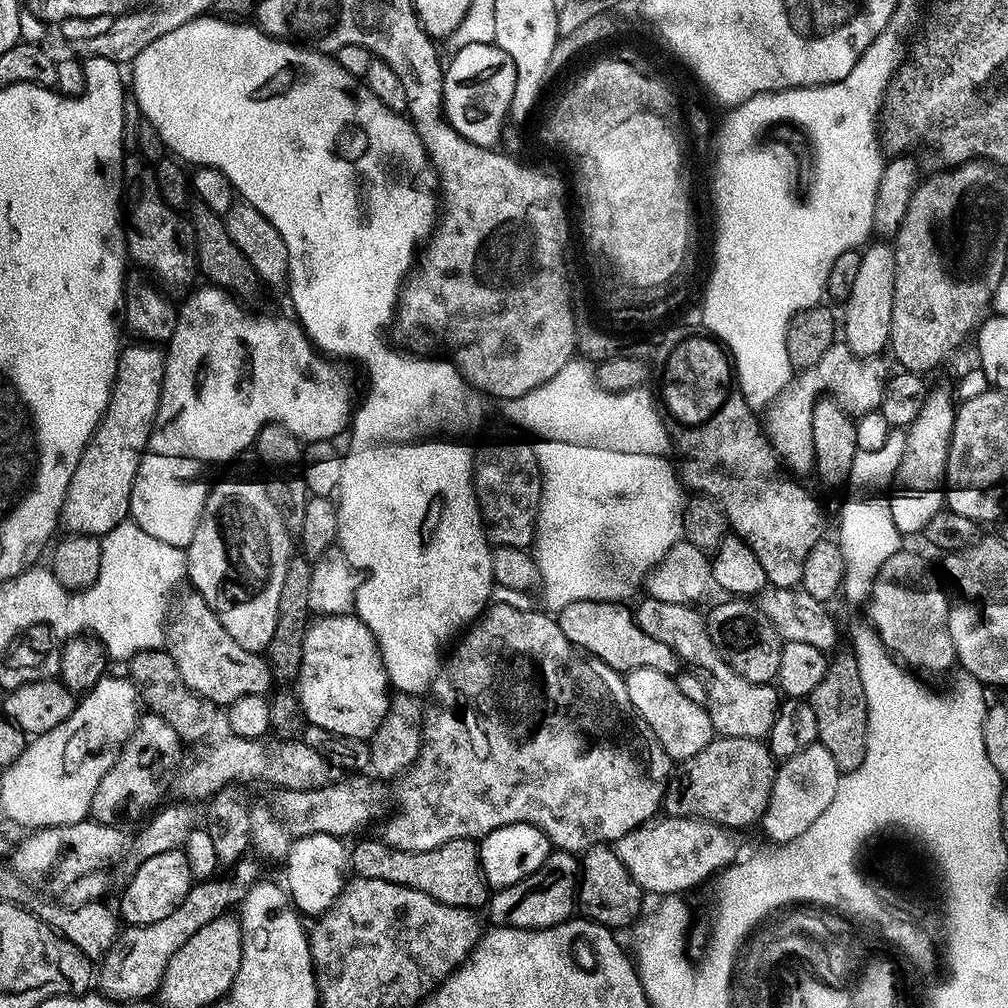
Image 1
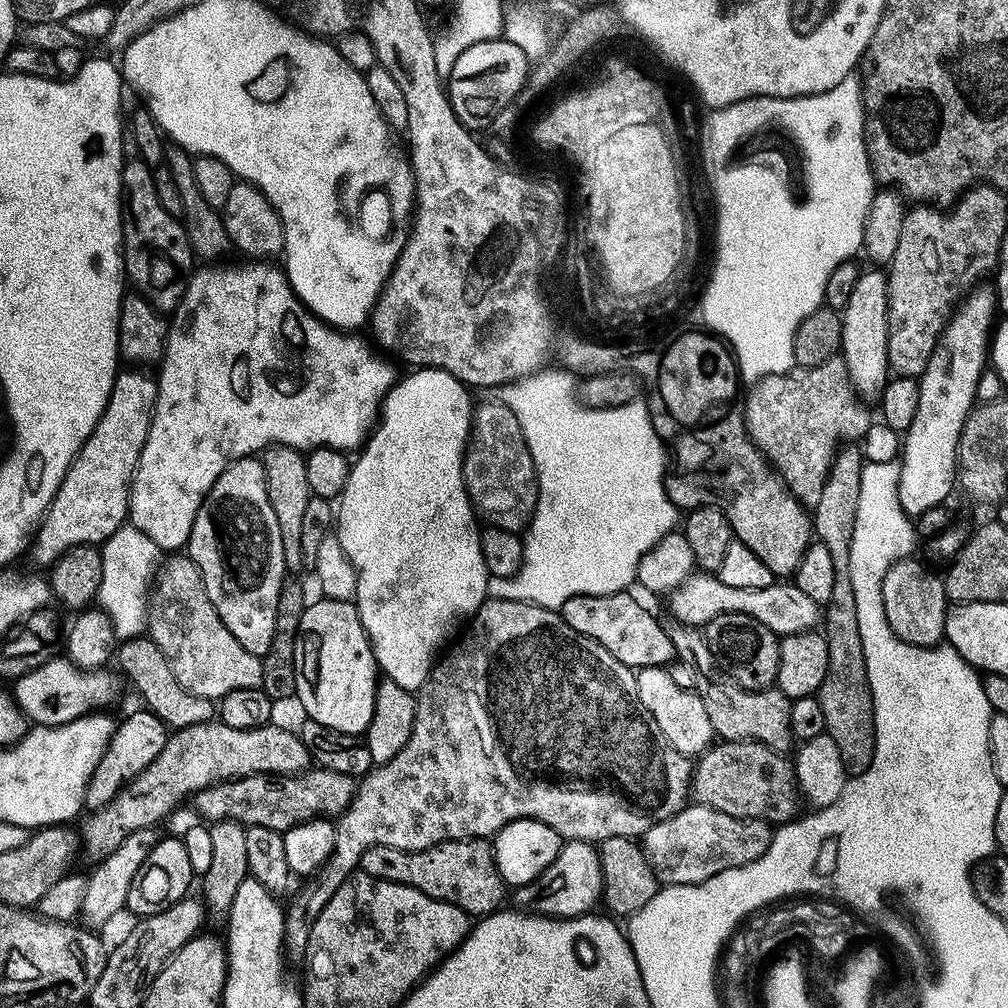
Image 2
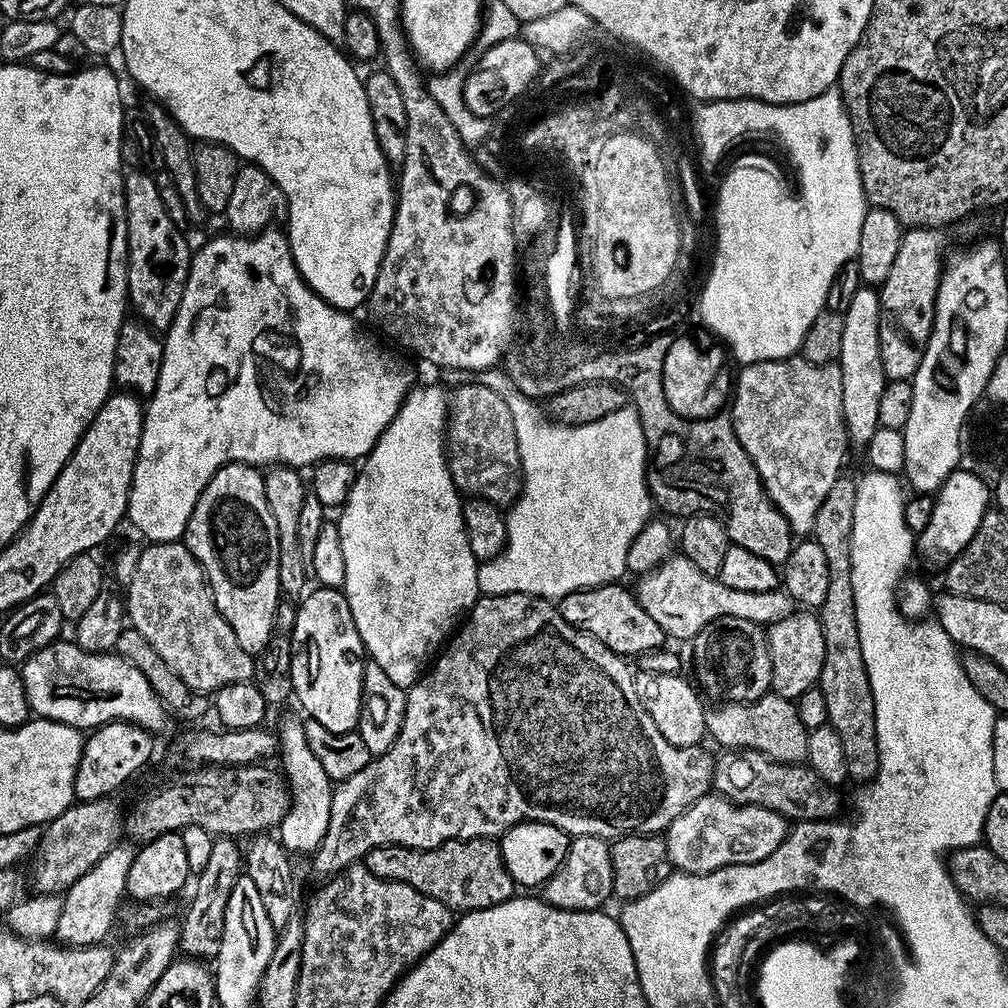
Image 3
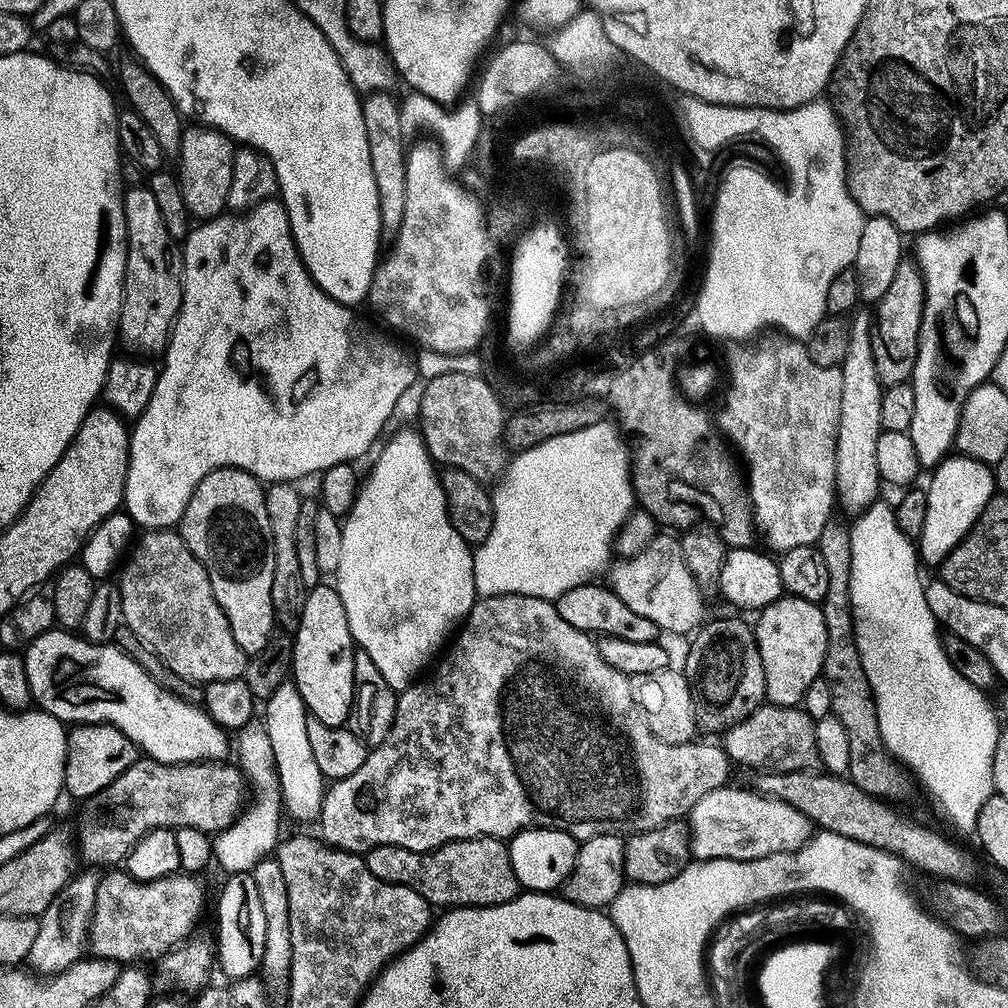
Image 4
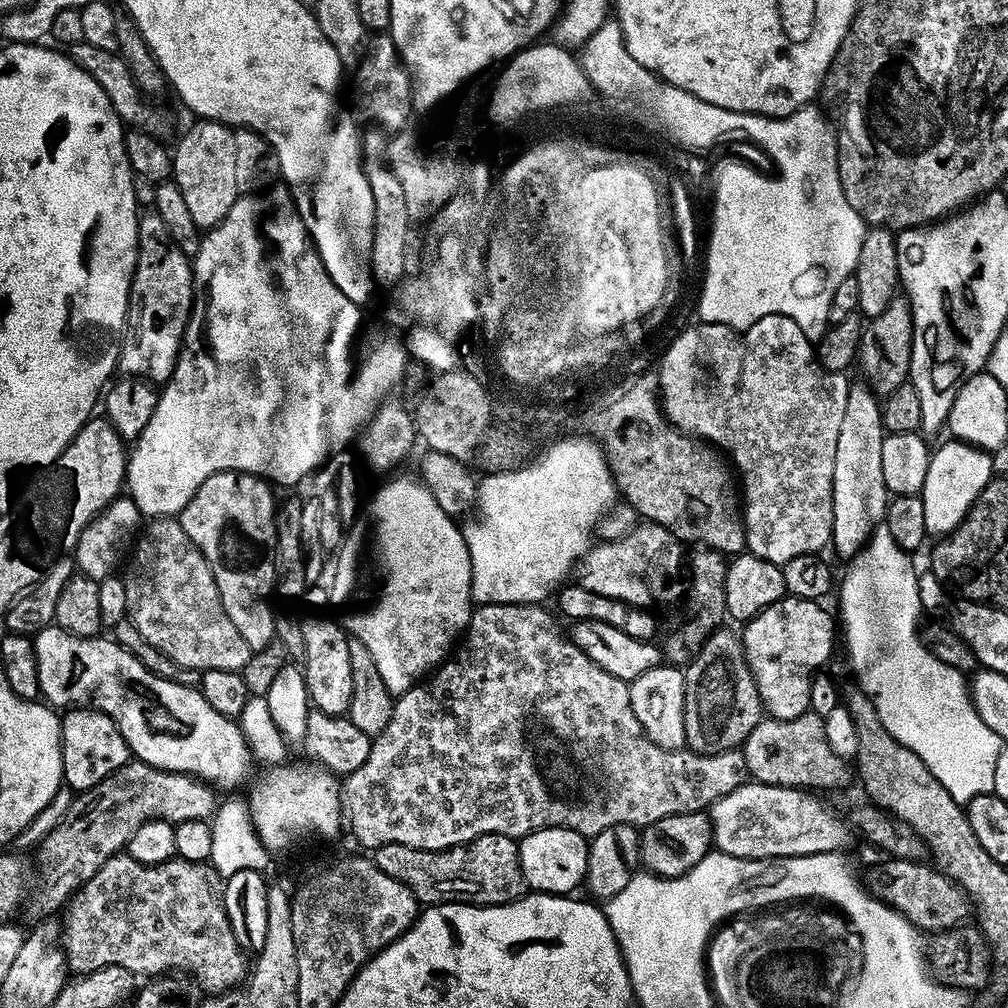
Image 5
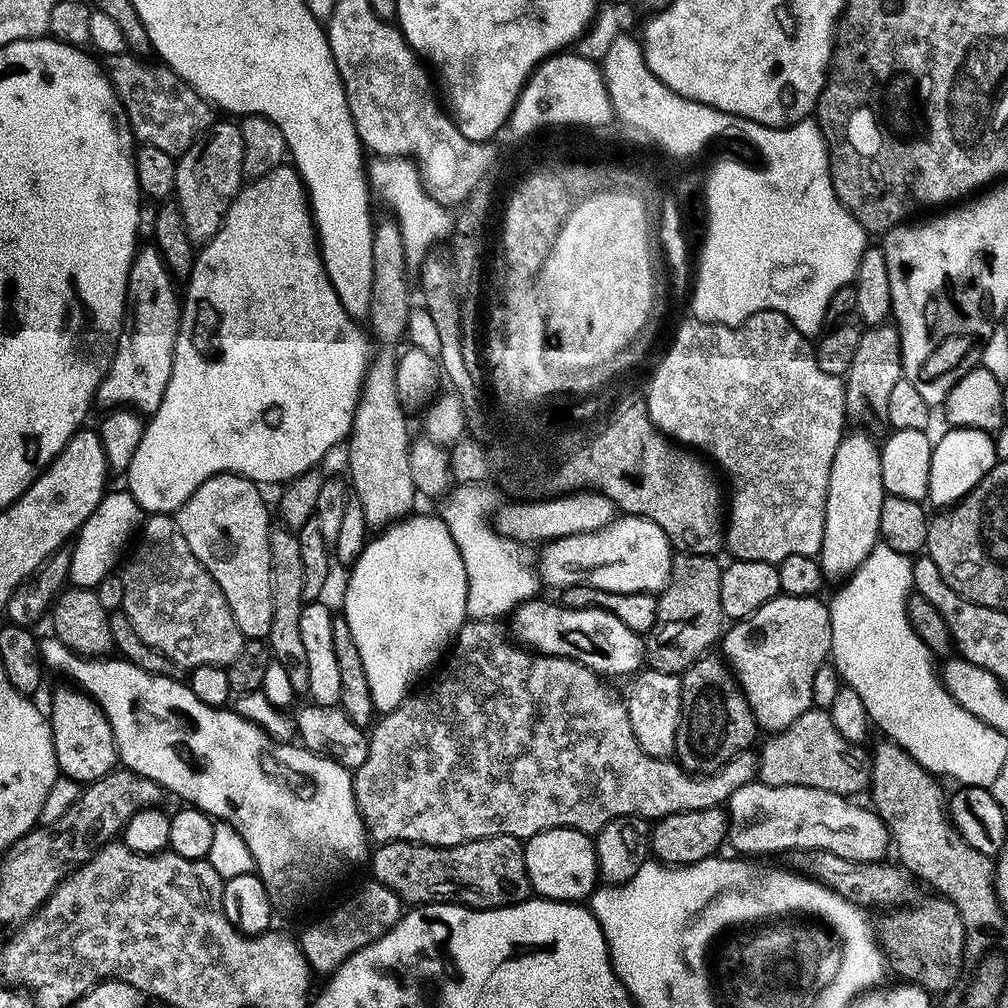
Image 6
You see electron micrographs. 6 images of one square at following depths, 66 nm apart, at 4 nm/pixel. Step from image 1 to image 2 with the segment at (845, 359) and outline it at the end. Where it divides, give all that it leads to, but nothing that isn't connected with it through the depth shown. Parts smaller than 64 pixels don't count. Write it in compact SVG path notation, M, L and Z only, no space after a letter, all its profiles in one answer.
M833 358L813 368L797 367L777 376L762 376L749 388L752 389L748 392L748 401L742 407L745 432L768 459L768 463L780 473L781 480L792 495L805 506L815 506L822 495L822 486L826 486L832 458L842 442L859 441L874 422L864 409L865 401L852 388L843 359Z

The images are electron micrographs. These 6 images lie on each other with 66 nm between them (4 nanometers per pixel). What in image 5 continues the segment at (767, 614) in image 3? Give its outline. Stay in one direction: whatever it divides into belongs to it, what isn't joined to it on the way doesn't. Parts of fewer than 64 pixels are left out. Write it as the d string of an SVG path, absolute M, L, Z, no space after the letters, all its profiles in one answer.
M643 521L621 538L595 543L576 562L572 574L577 585L586 590L644 610L649 607L648 596L652 600L681 599L680 548L681 541L668 528Z

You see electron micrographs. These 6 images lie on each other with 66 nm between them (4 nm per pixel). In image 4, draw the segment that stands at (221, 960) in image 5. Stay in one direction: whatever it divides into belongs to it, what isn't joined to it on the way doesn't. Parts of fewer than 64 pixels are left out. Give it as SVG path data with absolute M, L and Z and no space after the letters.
M112 870L109 876L101 875L96 886L96 901L92 907L92 922L88 925L88 939L86 948L95 959L98 960L114 960L121 965L128 966L133 962L144 962L140 960L159 961L160 957L168 955L177 944L183 944L185 940L193 935L192 932L196 928L196 923L200 920L200 915L204 912L204 888L199 884L197 877L192 874L177 874L167 876L166 878L158 878L157 880L135 880L134 877L126 870Z

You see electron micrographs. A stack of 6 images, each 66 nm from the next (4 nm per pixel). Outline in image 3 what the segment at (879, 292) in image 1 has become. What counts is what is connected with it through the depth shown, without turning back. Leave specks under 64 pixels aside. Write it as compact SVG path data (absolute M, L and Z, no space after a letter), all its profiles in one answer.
M860 286L860 289L853 294L848 300L848 309L843 309L842 312L844 318L844 325L842 326L842 350L840 351L840 359L838 361L840 365L840 373L842 374L842 412L844 414L844 427L848 429L848 439L853 445L860 444L860 446L866 446L870 442L870 438L874 434L874 430L880 427L878 422L878 405L882 398L882 390L886 383L886 377L884 375L884 367L882 366L882 350L880 349L880 294L875 287L872 286Z

